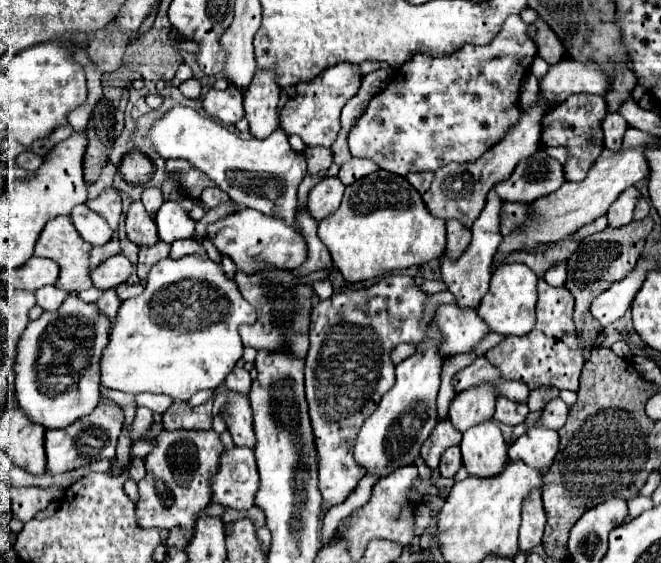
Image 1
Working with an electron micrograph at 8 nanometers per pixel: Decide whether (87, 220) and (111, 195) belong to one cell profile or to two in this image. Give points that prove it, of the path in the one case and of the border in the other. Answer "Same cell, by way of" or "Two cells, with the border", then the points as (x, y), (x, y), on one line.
Two cells, with the border (85, 204), (90, 210), (105, 218), (105, 221), (112, 227), (112, 230), (116, 232)

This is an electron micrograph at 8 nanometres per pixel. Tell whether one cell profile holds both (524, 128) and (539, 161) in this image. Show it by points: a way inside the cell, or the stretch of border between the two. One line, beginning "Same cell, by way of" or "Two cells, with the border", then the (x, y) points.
Two cells, with the border (495, 187), (510, 177), (518, 162), (521, 162), (528, 156), (532, 156), (542, 146)

